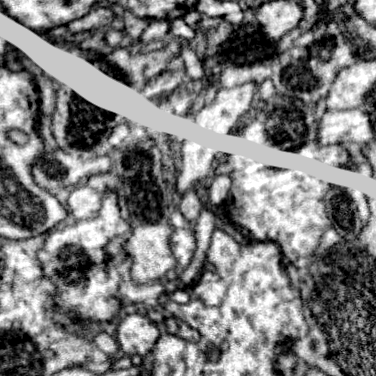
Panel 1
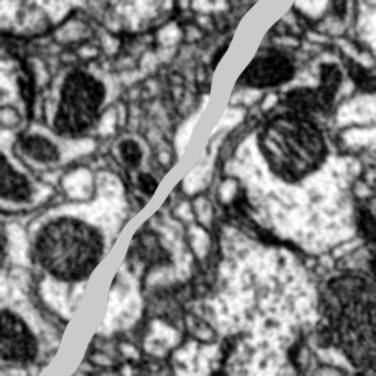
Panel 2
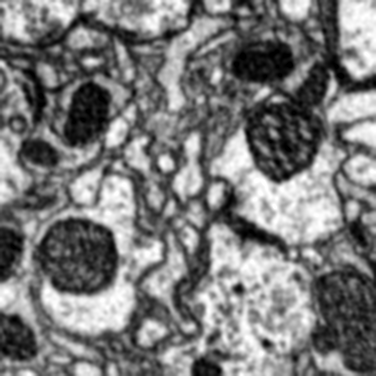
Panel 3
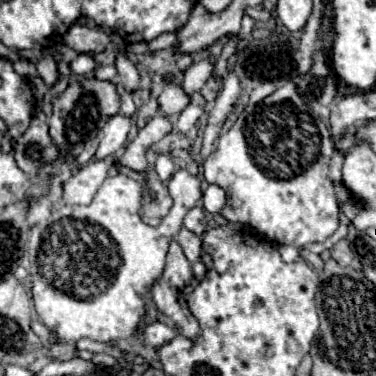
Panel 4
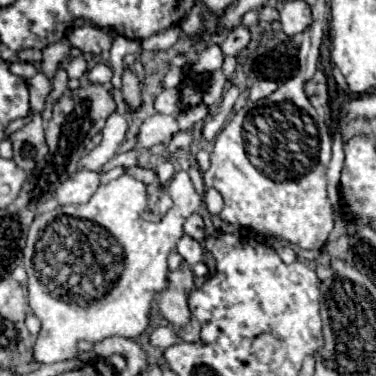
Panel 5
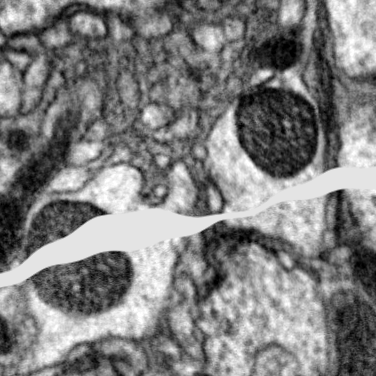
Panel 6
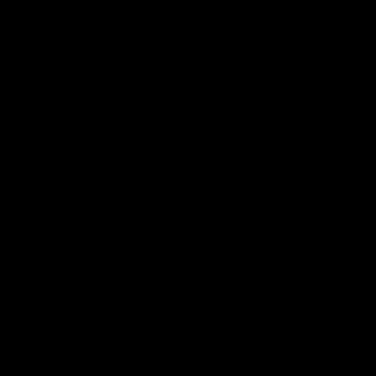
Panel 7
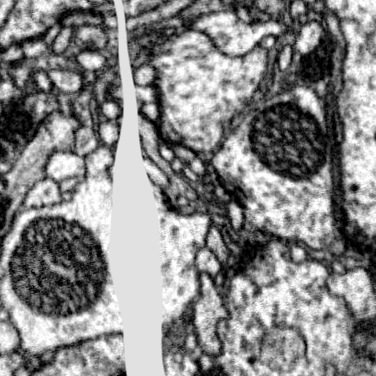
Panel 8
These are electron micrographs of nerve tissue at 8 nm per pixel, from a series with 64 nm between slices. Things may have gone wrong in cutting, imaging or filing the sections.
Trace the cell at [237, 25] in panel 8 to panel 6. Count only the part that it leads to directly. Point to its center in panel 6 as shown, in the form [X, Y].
[211, 37]

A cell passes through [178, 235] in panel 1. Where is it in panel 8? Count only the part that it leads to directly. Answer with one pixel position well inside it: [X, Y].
[206, 263]

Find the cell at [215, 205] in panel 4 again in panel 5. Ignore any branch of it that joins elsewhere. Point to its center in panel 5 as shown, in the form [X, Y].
[214, 200]

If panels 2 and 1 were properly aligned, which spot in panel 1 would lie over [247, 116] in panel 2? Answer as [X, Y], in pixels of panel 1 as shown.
[246, 101]

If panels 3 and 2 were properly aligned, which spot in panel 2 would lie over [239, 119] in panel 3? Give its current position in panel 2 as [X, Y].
[245, 122]

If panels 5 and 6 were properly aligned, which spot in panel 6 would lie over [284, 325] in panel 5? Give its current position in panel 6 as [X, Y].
[289, 340]

